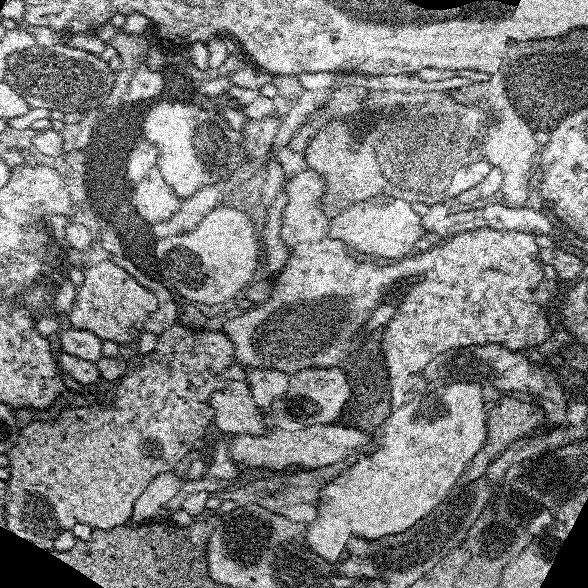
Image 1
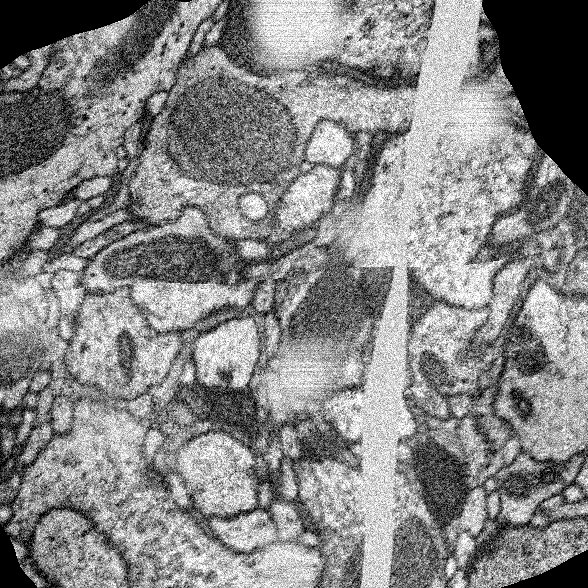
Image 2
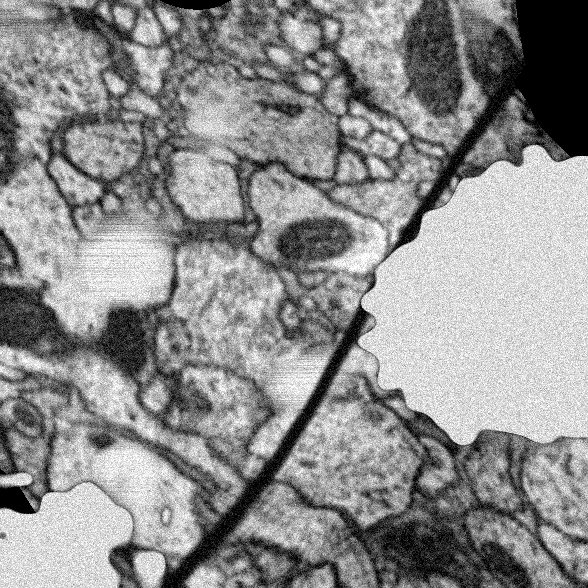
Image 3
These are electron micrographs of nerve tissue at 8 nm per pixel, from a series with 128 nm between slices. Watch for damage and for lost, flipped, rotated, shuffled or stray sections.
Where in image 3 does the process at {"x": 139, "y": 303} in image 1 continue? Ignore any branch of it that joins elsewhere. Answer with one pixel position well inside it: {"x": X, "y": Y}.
{"x": 100, "y": 151}

